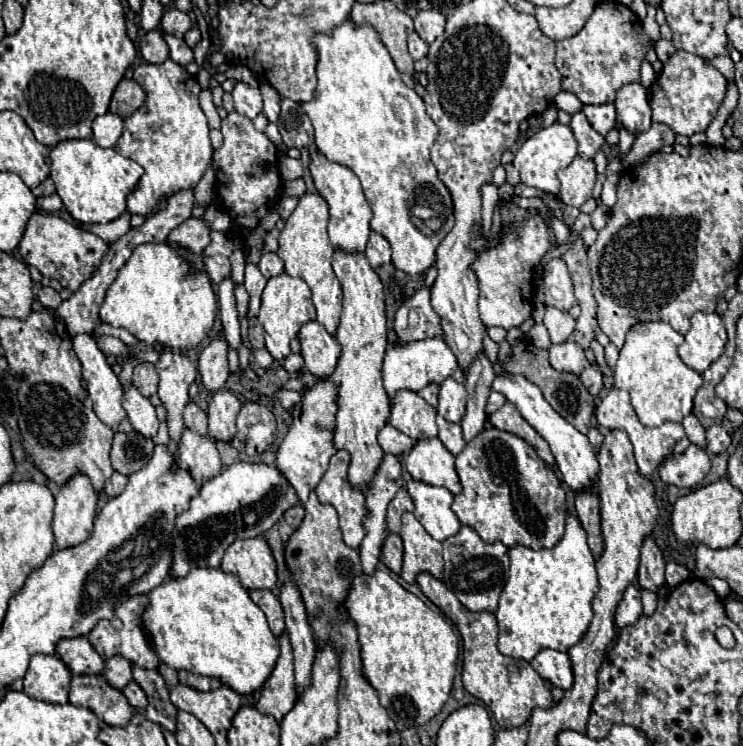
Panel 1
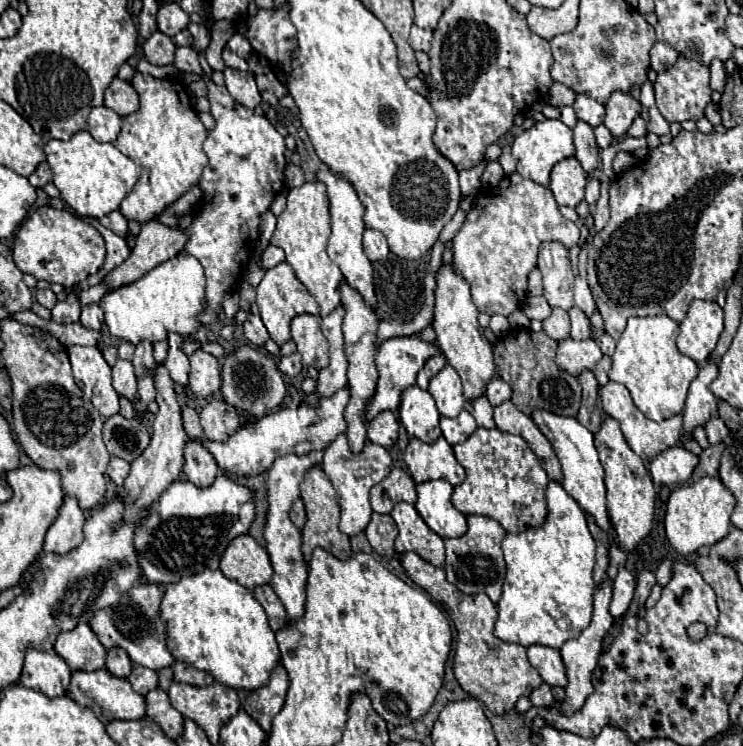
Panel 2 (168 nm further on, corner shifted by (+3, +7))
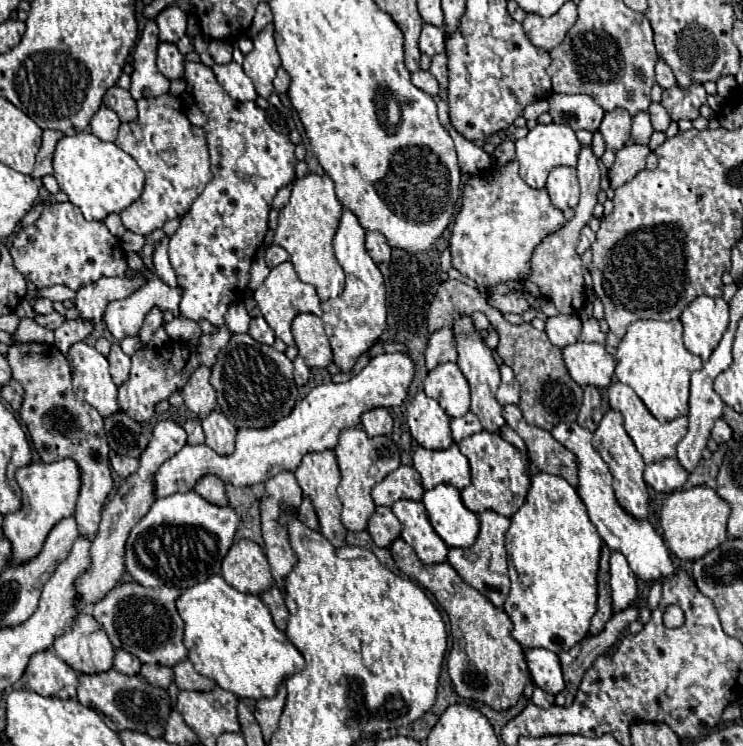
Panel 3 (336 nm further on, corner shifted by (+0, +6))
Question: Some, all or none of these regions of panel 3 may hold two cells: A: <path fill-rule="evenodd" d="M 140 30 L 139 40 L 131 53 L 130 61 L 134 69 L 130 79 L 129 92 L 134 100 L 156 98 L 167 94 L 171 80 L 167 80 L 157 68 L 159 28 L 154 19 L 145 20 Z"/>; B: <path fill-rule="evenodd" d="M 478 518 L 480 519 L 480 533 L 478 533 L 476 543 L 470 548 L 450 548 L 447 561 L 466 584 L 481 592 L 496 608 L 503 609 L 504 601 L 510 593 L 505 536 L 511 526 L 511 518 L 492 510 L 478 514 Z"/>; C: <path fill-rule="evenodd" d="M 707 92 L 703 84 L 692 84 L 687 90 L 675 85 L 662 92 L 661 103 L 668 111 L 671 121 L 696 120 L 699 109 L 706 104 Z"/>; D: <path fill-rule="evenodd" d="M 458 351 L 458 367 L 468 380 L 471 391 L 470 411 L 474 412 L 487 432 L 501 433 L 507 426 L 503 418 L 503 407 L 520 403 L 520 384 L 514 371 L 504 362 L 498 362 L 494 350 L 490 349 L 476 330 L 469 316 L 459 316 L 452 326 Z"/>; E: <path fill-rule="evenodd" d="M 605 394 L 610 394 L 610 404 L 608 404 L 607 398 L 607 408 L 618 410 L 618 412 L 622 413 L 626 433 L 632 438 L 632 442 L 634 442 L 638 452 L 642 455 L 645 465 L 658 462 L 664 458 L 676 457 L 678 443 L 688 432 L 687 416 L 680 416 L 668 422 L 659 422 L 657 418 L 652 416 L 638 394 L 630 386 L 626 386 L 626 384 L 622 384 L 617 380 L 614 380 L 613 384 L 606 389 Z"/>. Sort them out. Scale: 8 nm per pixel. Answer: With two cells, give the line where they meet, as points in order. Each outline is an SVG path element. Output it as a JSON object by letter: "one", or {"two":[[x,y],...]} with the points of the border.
{"A":"one","B":"one","C":"one","D":{"two":[[499,362],[500,381],[495,397],[502,407]]},"E":"one"}

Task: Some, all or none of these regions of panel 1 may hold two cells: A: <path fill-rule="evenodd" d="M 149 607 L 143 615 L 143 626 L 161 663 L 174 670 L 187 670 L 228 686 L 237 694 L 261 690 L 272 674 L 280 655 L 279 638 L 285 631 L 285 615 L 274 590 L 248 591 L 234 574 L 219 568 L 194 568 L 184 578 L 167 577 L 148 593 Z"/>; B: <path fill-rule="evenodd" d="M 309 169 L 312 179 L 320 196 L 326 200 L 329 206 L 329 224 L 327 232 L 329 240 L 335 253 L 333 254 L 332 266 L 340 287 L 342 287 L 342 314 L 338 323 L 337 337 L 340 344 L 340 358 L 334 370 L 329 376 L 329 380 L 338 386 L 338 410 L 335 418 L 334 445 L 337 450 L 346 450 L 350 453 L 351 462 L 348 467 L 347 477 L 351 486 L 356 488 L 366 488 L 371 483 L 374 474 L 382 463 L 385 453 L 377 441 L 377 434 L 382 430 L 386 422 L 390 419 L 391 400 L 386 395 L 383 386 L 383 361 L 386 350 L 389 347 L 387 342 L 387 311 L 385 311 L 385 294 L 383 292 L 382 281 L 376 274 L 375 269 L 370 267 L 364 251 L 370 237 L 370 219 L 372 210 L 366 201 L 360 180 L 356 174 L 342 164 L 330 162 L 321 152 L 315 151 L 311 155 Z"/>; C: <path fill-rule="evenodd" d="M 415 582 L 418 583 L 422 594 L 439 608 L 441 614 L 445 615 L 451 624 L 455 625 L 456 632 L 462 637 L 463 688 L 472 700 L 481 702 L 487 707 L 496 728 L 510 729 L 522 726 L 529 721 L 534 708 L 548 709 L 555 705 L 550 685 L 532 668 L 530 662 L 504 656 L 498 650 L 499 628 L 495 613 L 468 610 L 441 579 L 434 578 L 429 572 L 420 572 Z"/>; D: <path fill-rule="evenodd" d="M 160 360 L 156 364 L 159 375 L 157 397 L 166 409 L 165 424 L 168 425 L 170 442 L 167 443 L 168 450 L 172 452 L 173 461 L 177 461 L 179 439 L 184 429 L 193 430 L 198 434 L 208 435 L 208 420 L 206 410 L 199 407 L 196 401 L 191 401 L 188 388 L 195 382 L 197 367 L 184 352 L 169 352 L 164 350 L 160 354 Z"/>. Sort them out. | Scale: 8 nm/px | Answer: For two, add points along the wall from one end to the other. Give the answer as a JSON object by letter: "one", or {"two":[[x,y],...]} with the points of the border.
{"A":{"two":[[249,591],[249,597],[264,614],[269,629],[278,639]]},"B":{"two":[[335,250],[342,249],[348,253],[362,253]]},"C":"one","D":{"two":[[190,400],[182,410],[182,420],[185,428]]}}

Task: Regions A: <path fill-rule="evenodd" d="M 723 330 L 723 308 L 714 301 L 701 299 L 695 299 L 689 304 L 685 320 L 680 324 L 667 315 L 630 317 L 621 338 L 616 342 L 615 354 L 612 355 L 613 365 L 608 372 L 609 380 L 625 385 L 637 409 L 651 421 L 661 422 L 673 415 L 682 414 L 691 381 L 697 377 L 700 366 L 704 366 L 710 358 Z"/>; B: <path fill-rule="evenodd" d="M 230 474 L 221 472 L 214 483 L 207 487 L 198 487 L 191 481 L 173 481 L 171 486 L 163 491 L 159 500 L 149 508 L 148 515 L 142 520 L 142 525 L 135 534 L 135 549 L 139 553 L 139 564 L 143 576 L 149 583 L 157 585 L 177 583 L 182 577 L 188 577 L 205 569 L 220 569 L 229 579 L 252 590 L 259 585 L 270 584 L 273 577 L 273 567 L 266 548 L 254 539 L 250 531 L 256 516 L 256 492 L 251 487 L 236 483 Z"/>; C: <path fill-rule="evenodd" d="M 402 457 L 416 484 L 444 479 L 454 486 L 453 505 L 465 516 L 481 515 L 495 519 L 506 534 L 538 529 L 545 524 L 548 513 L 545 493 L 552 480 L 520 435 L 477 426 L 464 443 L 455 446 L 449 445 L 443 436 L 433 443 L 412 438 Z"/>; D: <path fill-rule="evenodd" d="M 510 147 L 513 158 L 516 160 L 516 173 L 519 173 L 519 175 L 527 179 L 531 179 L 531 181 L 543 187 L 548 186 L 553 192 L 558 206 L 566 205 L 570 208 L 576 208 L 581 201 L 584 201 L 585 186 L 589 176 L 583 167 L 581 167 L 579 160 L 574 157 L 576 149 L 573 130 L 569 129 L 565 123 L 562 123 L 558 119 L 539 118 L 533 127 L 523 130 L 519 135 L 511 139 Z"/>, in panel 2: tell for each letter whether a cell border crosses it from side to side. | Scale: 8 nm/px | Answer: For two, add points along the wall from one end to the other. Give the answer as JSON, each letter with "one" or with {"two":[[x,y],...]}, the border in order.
{"A":{"two":[[680,324],[675,342],[676,348],[689,356],[699,366]]},"B":{"two":[[247,534],[243,533],[235,536],[226,545],[220,556],[219,567]]},"C":{"two":[[453,446],[454,456],[465,473],[464,479],[454,486]]},"D":{"two":[[573,156],[562,158],[552,167],[548,185]]}}

